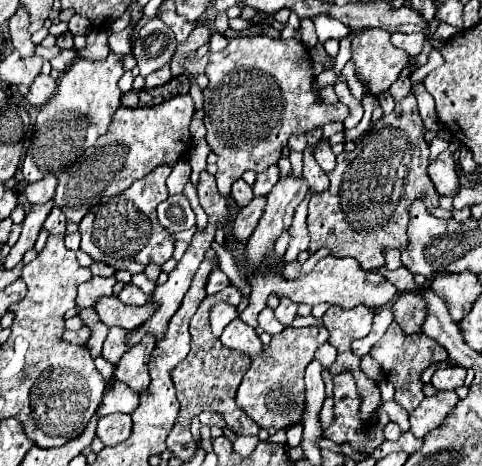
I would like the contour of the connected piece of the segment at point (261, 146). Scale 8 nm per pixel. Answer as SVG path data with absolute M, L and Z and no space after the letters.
M231 38L223 52L211 54L205 74L211 80L203 90L205 140L219 156L219 172L215 178L225 198L229 198L231 184L239 180L245 170L261 174L271 164L277 164L291 134L309 132L327 122L343 122L349 116L349 108L341 102L327 106L315 100L309 50L299 38Z

